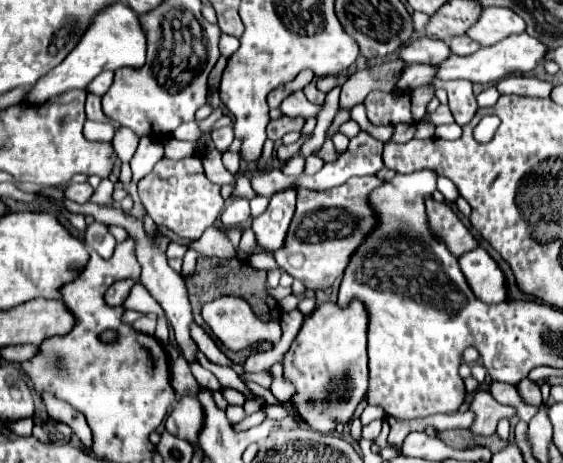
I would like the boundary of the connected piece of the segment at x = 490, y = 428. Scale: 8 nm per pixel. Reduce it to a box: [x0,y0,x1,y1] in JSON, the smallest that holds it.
[469,390,517,435]

